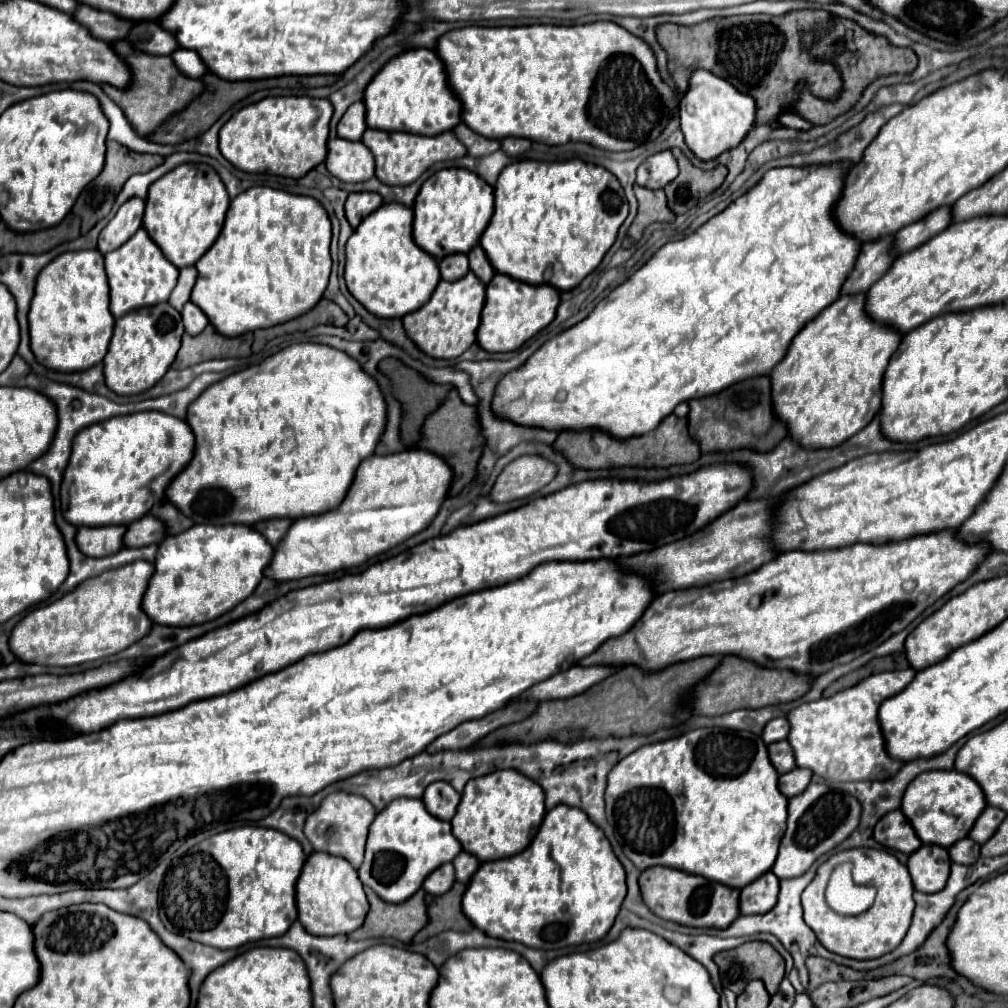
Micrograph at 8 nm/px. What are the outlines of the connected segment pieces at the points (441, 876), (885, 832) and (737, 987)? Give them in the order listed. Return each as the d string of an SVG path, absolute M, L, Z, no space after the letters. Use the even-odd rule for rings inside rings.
M445 863L443 867L437 867L425 881L423 881L423 889L431 895L443 895L451 885L453 885L455 877L453 877L453 867L451 863Z
M891 811L883 819L879 819L873 837L883 847L901 851L905 855L911 855L921 847L921 839L915 835L911 823L907 823L901 811Z
M749 941L749 943L743 943L741 947L723 951L719 955L715 955L715 963L719 967L723 987L731 989L737 995L741 995L745 991L745 987L747 987L747 983L751 979L761 979L765 983L769 995L775 995L779 991L781 979L785 977L785 961L783 961L783 957L775 951L773 945L763 943L763 941Z

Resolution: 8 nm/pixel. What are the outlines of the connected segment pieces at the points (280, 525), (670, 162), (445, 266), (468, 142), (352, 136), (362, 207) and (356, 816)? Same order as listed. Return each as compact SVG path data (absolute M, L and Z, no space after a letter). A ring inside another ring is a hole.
M272 519L265 522L257 523L253 526L257 531L263 531L263 535L267 535L267 541L277 547L281 543L281 539L287 535L289 527L293 525L293 519Z
M663 149L655 155L649 155L637 167L637 183L647 189L661 189L667 183L671 183L677 177L677 173L679 169L671 149Z
M463 253L447 255L445 259L439 261L439 269L441 269L441 279L447 279L447 281L461 279L461 277L467 275L467 271L469 271L467 255L463 255Z
M459 123L453 131L455 131L455 135L459 137L459 141L467 147L467 153L469 153L471 157L483 157L483 155L489 155L489 153L493 153L493 151L497 151L497 149L501 147L499 141L487 139L487 137L471 131L471 129L469 129L467 125L463 125L463 123Z
M359 101L359 103L353 103L353 105L345 111L343 119L341 119L339 125L337 125L337 135L339 135L341 139L359 141L365 129L367 129L367 125L365 125L365 105Z
M361 191L361 193L349 193L349 199L345 203L345 211L347 211L347 221L351 223L351 227L355 229L369 213L373 213L379 205L383 203L379 193L371 193L371 191Z
M335 791L331 795L327 795L321 801L321 805L307 817L303 831L305 831L305 837L309 839L309 843L313 845L313 851L339 855L339 857L347 859L355 869L359 869L359 863L363 861L365 841L367 841L365 831L369 829L373 819L375 819L375 809L365 797L345 793L345 791Z

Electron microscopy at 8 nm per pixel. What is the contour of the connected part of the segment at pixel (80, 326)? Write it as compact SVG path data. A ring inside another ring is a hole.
M67 251L39 273L29 311L31 351L35 359L57 371L85 371L103 361L113 335L115 317L109 311L109 283L101 251Z

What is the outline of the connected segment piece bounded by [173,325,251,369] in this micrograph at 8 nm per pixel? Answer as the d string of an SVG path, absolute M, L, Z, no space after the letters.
M207 325L199 335L183 337L183 345L173 363L173 369L187 369L191 365L223 359L223 357L247 357L251 353L251 335L243 337L223 337L213 325Z

